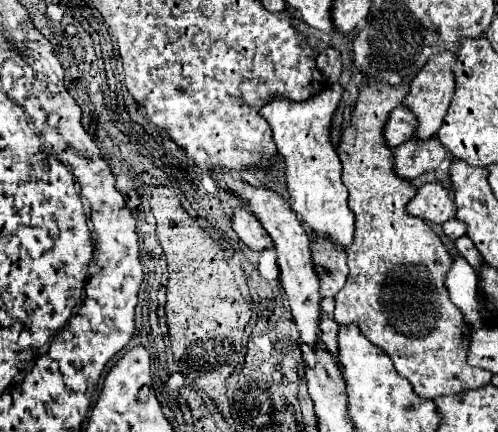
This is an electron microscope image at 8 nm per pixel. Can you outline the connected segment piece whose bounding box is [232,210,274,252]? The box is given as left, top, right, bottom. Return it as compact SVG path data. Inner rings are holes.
M236 210L232 216L232 228L236 230L236 234L240 236L240 240L252 248L252 250L268 250L272 248L272 238L268 236L268 232L262 228L260 220L246 210Z

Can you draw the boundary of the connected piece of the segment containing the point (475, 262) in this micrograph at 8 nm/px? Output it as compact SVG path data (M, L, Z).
M462 236L460 240L456 240L456 248L458 248L458 252L460 252L460 256L462 258L466 258L468 260L468 264L476 270L476 274L480 272L480 252L476 250L476 246L474 246L474 242L472 240L468 240L468 236Z

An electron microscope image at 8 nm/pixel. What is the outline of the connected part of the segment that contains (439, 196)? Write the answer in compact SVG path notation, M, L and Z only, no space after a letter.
M428 182L424 184L418 194L408 202L406 206L408 214L444 224L446 220L452 220L456 216L456 204L450 192L440 182Z

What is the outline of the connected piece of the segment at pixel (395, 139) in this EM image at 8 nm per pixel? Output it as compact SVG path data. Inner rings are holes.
M400 104L396 110L392 110L392 116L388 120L388 128L384 128L384 138L388 140L390 148L396 148L410 140L418 128L418 118L412 114L412 110L404 104Z

